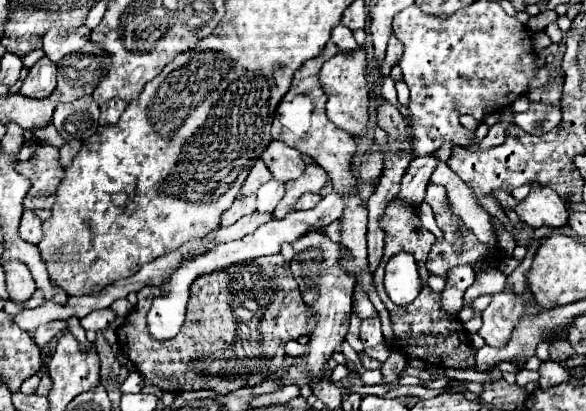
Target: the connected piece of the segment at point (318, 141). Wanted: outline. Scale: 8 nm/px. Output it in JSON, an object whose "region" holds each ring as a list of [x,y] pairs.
{"region":[[[328,42],[322,50],[322,56],[312,58],[298,68],[298,72],[292,78],[290,90],[286,92],[286,96],[282,98],[282,102],[276,108],[276,116],[272,122],[272,138],[286,142],[288,146],[312,156],[316,160],[316,164],[320,164],[328,172],[328,176],[332,178],[334,190],[348,194],[348,190],[352,186],[356,186],[356,178],[350,172],[350,162],[352,162],[352,156],[356,152],[356,142],[348,132],[340,130],[338,126],[334,126],[326,118],[326,110],[324,110],[326,94],[324,94],[320,80],[318,80],[320,66],[328,58],[332,58],[334,54],[336,54],[336,46],[332,46],[332,42]]]}

